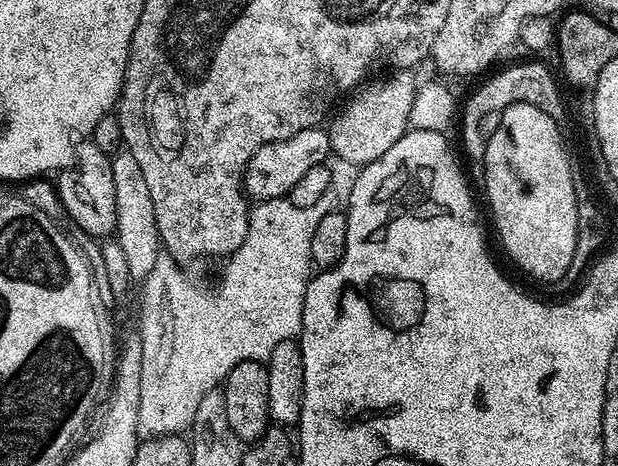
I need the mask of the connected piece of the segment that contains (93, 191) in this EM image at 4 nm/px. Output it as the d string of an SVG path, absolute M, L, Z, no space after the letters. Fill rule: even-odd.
M87 138L74 151L73 164L61 169L56 176L58 196L62 200L65 215L71 216L75 226L83 228L90 236L109 237L118 226L116 182L112 182L110 162L108 153L100 150L100 146L96 146L93 139Z

